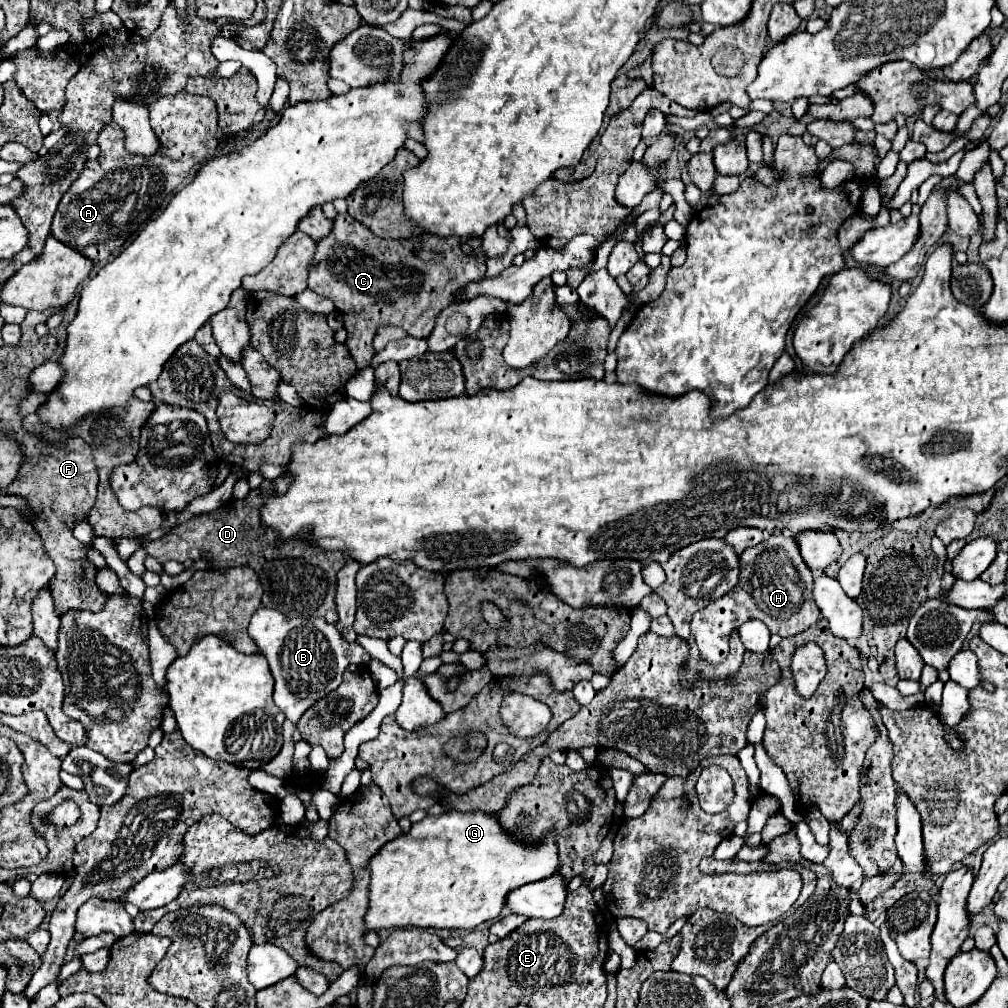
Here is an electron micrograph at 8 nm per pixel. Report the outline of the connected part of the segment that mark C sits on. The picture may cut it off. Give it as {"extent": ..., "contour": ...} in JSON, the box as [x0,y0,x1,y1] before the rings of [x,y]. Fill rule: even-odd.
{"extent":[307,213,485,369],"contour":[[[337,213],[333,219],[333,229],[329,235],[317,241],[315,255],[309,267],[307,285],[311,291],[331,299],[335,309],[343,315],[347,341],[351,357],[355,359],[359,369],[369,367],[371,357],[375,355],[373,339],[379,327],[401,327],[407,335],[413,337],[429,337],[433,331],[435,319],[439,311],[453,303],[453,297],[463,289],[465,283],[485,277],[485,261],[469,261],[459,247],[459,237],[445,237],[445,241],[437,241],[435,237],[425,237],[425,241],[411,241],[411,239],[379,239],[373,235],[363,223],[353,219],[349,213]],[[413,245],[419,247],[417,259],[413,253]]]}

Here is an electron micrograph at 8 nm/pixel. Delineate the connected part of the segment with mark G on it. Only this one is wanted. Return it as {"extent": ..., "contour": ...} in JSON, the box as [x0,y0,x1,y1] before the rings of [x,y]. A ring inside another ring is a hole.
{"extent":[363,811,559,933],"contour":[[[447,811],[443,815],[437,815],[437,817],[425,817],[423,821],[419,823],[413,823],[411,825],[411,831],[409,833],[403,833],[399,837],[395,837],[393,841],[385,843],[371,859],[369,859],[369,869],[371,869],[371,881],[369,881],[369,907],[367,907],[367,913],[363,917],[365,921],[365,929],[367,931],[375,931],[379,933],[381,929],[401,929],[401,927],[419,927],[419,929],[475,929],[477,925],[489,921],[489,919],[495,919],[503,905],[505,905],[505,895],[525,883],[531,883],[531,881],[541,881],[549,875],[553,875],[557,871],[557,865],[559,865],[559,859],[557,859],[557,847],[555,847],[555,837],[549,835],[539,847],[525,847],[517,841],[513,841],[511,837],[505,835],[505,831],[497,825],[497,819],[495,815],[487,815],[483,811],[467,811],[467,813],[461,813],[461,811]]]}

